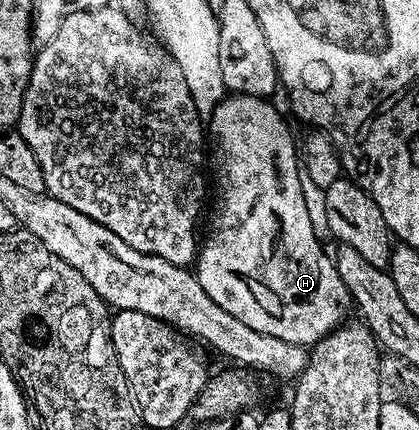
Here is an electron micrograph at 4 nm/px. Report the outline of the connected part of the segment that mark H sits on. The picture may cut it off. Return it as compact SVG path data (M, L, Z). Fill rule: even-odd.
M230 94L212 112L211 159L212 162L213 159L217 162L217 168L213 171L214 177L217 178L217 204L213 207L213 224L210 225L205 239L203 235L203 242L197 252L195 274L199 285L203 285L203 289L207 289L207 297L211 297L211 301L215 301L215 305L223 305L223 309L227 309L227 313L231 313L231 317L239 317L239 321L251 325L251 329L259 329L259 333L267 333L271 337L279 337L283 341L312 345L341 326L346 318L345 310L350 310L351 300L349 290L343 285L330 252L325 252L323 243L315 237L310 216L307 214L306 202L303 201L303 191L300 189L300 175L303 171L299 166L299 147L296 142L293 144L293 135L289 132L288 125L281 120L280 113L272 107L271 103L264 98L255 96Z

